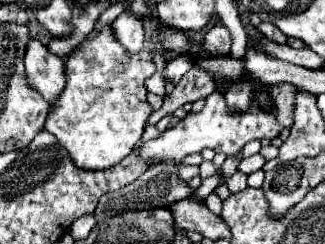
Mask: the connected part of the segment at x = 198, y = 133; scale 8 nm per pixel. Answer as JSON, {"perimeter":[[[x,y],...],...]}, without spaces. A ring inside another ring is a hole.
{"perimeter":[[[281,83],[281,85],[265,87],[265,91],[271,99],[269,109],[263,109],[257,101],[253,101],[245,113],[231,111],[225,103],[225,93],[223,91],[213,91],[207,97],[207,103],[199,113],[187,113],[187,117],[183,121],[169,127],[159,139],[153,139],[153,141],[145,143],[141,147],[139,157],[147,163],[159,163],[159,161],[181,163],[183,157],[187,157],[191,153],[199,153],[205,147],[213,149],[215,153],[237,155],[241,151],[241,147],[251,139],[259,139],[259,141],[269,139],[271,141],[271,139],[279,137],[283,129],[291,129],[291,125],[293,125],[297,87],[289,85],[289,83]]]}

